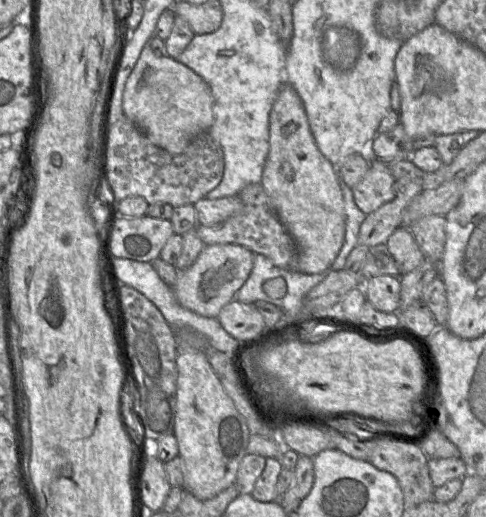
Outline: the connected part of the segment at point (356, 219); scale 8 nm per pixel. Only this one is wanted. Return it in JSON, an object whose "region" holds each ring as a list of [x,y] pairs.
{"region":[[[338,175],[338,180],[344,202],[345,237],[344,243],[330,268],[333,271],[344,269],[342,265],[346,262],[349,252],[357,245],[359,229],[366,217],[355,204],[351,188],[345,184],[340,175]]]}

